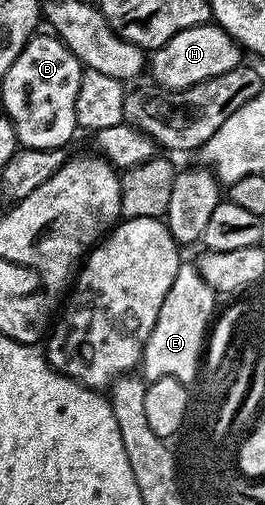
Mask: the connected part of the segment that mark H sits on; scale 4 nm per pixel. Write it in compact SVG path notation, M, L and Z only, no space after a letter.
M213 23L188 27L172 35L168 43L153 50L148 57L149 68L154 68L154 77L158 80L155 82L163 89L187 89L216 75L224 75L224 71L232 71L243 61L242 46L228 35L228 31Z

